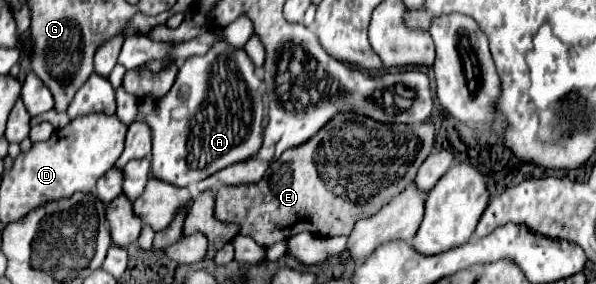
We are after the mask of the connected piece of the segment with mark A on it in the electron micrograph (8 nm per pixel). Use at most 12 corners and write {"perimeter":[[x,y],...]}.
{"perimeter":[[246,51],[188,57],[156,111],[152,175],[188,187],[262,143]]}

